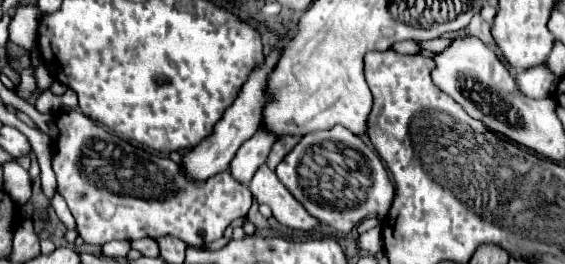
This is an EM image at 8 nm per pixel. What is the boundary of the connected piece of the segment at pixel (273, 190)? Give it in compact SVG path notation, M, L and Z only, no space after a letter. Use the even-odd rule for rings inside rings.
M262 165L256 171L254 179L250 181L250 191L258 203L266 203L272 209L272 215L282 225L302 231L310 231L318 225L318 221L310 217L310 213L292 197L292 193L278 181L276 173L268 165Z

